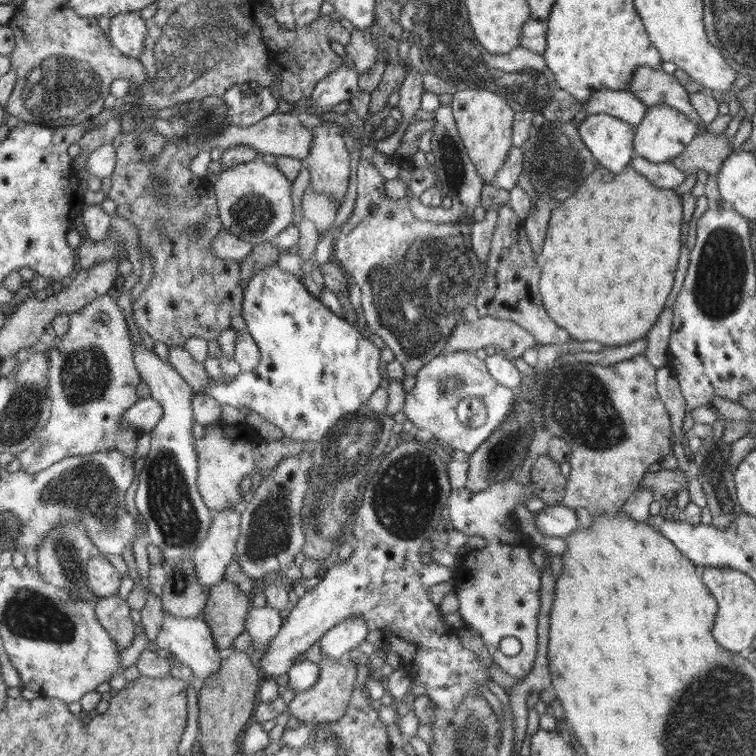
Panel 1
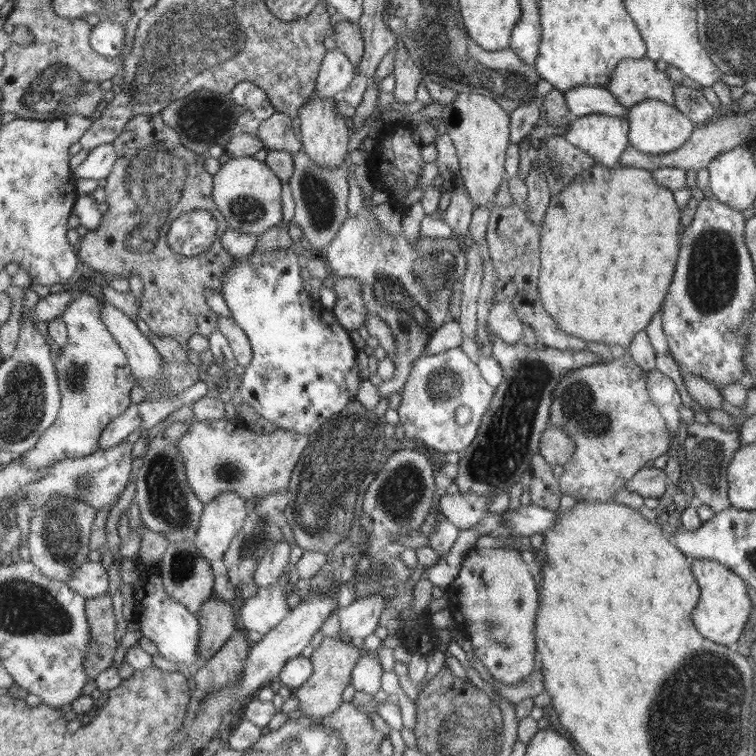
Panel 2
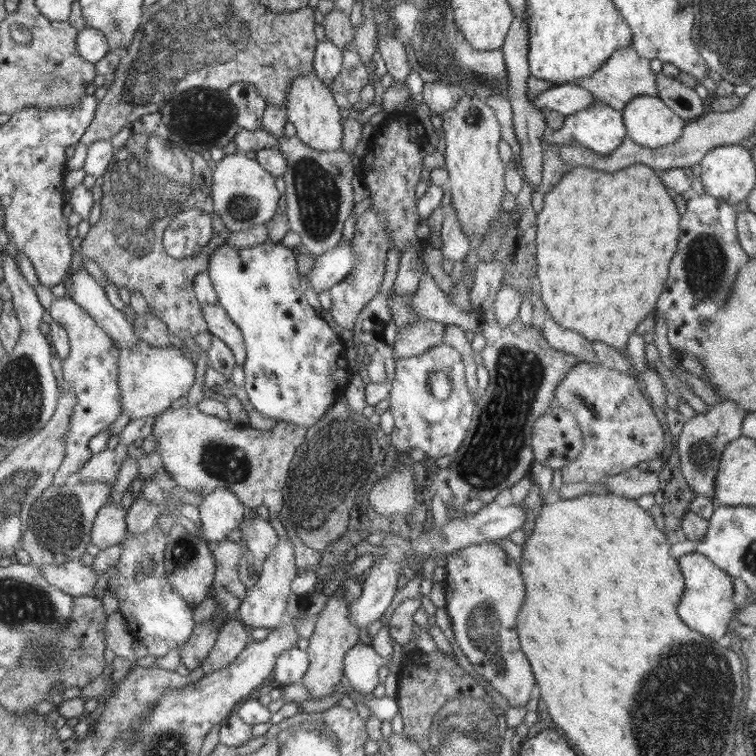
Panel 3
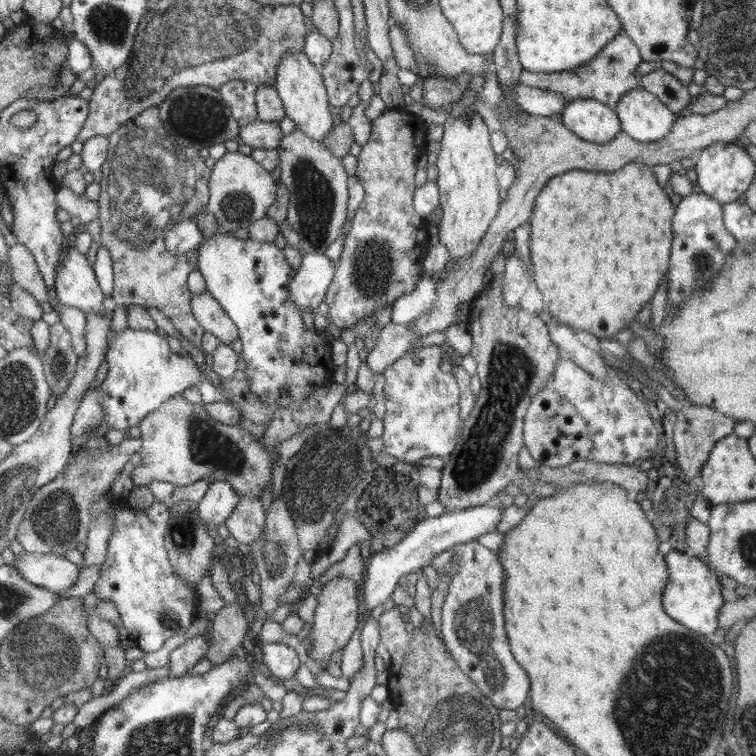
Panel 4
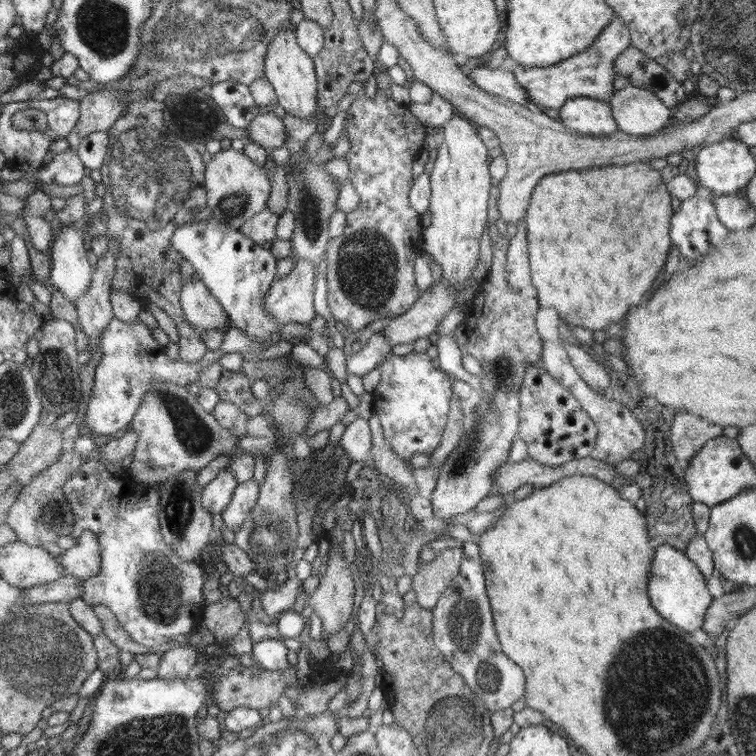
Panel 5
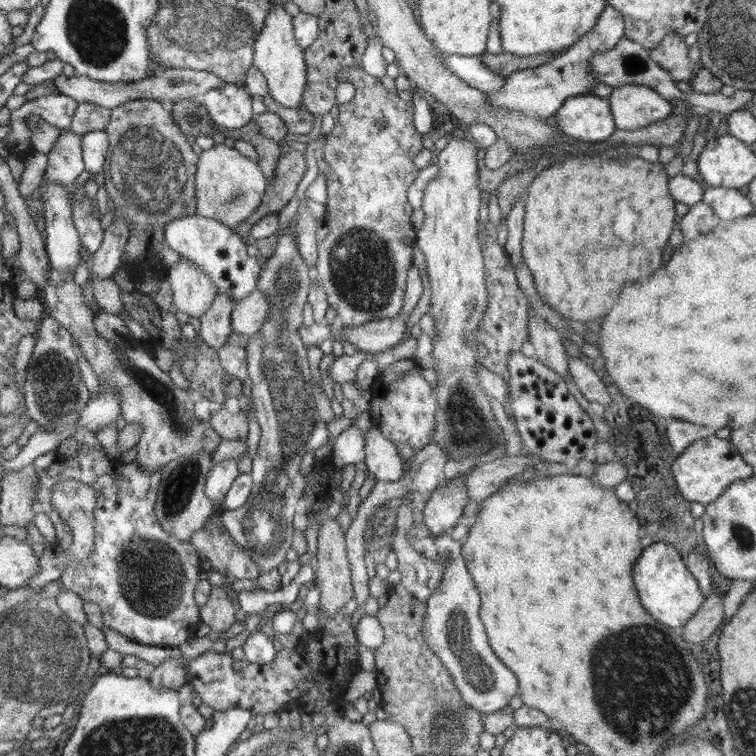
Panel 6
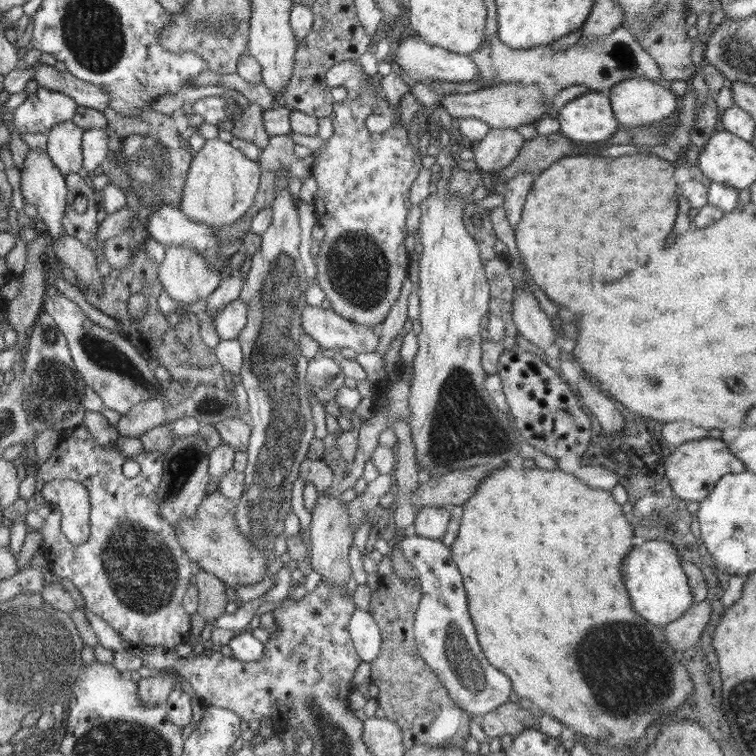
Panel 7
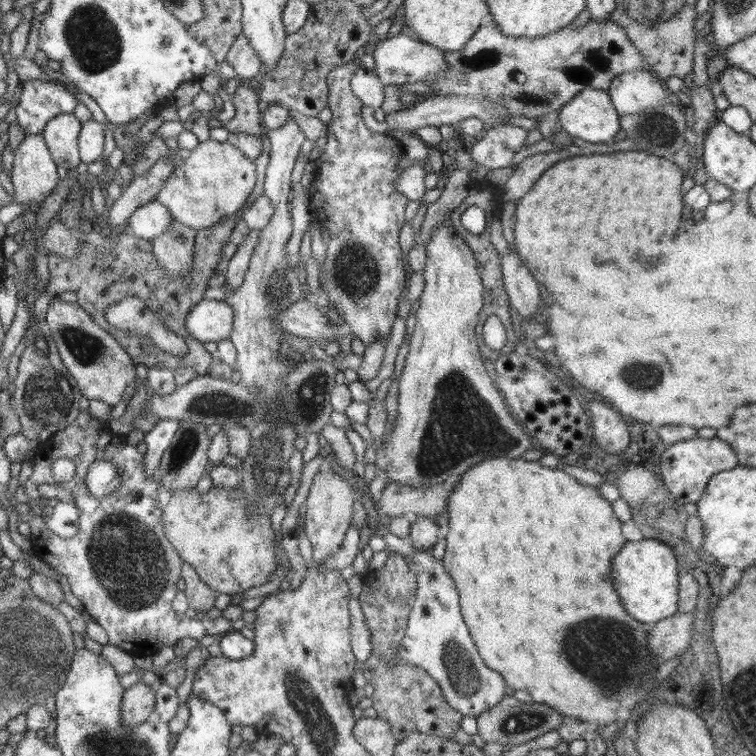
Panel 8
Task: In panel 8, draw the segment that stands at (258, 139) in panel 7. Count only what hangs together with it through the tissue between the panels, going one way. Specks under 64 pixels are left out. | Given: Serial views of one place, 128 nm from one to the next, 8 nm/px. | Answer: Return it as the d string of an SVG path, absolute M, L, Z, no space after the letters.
M244 84L239 85L232 96L235 116L228 122L224 122L222 127L229 132L242 132L261 138L266 130L261 118L263 106L259 103L259 96Z

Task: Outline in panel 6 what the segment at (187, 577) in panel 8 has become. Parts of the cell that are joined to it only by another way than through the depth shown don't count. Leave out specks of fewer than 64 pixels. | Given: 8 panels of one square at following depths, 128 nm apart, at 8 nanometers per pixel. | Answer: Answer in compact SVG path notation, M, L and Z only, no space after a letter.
M212 571L205 576L212 592L208 602L199 607L199 617L212 632L226 632L232 624L236 624L236 608L228 593L222 589L222 584L229 581L227 577L218 572Z

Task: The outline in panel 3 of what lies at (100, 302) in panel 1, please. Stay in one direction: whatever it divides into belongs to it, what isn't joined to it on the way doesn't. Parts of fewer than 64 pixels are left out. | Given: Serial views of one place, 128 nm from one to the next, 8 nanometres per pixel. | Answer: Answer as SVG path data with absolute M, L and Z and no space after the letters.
M66 296L52 300L50 315L53 321L64 326L69 337L69 356L62 364L63 388L76 396L69 426L63 437L66 453L55 481L55 486L60 487L72 481L78 469L93 455L89 448L90 440L102 429L109 427L122 412L122 397L118 385L120 349L94 323L84 308Z

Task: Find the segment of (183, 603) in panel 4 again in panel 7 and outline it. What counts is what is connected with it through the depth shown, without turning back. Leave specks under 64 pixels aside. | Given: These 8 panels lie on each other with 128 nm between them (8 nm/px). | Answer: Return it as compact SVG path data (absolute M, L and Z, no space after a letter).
M80 425L78 428L72 430L63 430L60 435L60 440L58 447L52 451L50 457L39 467L36 472L36 478L40 482L36 482L38 490L36 490L36 498L40 498L40 486L50 482L54 479L72 479L78 481L88 489L88 495L90 495L90 534L88 540L84 544L74 544L70 542L66 535L62 533L60 529L60 520L56 522L51 522L51 520L46 520L44 522L40 531L42 531L42 536L44 537L42 554L49 561L49 566L51 573L55 575L58 579L70 580L78 590L82 593L82 596L85 600L85 608L97 614L102 620L106 621L120 636L124 641L134 643L135 645L148 645L148 646L157 646L164 648L174 648L177 644L187 642L191 637L190 632L190 613L184 610L184 605L182 605L182 598L186 594L186 590L191 585L190 580L192 580L192 561L188 557L188 553L184 551L180 541L178 541L178 535L174 531L174 526L168 524L162 516L160 516L159 510L159 500L157 496L157 490L162 478L164 476L164 454L158 451L143 451L138 455L132 456L129 459L134 460L140 464L141 471L134 478L127 478L122 473L122 465L127 461L128 458L120 454L116 449L109 450L103 447L100 447L91 437L90 434L85 430L84 426Z

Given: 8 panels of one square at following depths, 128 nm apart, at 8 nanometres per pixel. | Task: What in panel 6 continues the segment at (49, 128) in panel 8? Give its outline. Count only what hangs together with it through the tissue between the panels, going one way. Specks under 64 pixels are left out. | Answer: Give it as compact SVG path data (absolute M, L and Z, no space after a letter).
M69 129L61 130L58 140L47 154L48 165L43 178L50 182L60 182L60 186L70 188L85 170L81 146L82 137Z

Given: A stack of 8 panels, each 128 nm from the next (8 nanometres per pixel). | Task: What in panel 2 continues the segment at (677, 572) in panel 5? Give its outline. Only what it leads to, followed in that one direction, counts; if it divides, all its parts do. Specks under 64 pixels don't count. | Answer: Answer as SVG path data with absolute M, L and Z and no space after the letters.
M691 559L691 572L700 585L700 602L692 612L692 621L698 632L712 642L730 646L742 638L744 626L752 614L753 604L748 595L748 586L744 579L725 568L719 562L706 559Z

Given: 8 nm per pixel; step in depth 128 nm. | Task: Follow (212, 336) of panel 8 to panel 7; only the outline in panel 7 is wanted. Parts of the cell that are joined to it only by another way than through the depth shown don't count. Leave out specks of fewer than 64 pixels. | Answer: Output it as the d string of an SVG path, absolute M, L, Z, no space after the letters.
M242 300L230 302L215 317L215 326L221 340L237 339L242 330L248 325L249 307Z

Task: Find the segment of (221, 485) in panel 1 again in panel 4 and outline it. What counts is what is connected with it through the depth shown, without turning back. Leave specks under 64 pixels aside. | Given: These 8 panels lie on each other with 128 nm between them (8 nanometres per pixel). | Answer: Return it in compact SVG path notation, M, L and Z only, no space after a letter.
M332 383L324 388L318 388L308 398L308 402L304 402L300 406L299 410L286 408L286 410L274 411L271 424L266 428L262 440L254 440L254 436L239 425L229 426L214 420L206 412L202 403L191 403L182 396L174 396L174 398L164 402L158 410L154 410L140 421L141 450L139 454L141 455L141 464L133 471L132 482L134 485L147 485L152 480L160 480L171 482L176 487L194 484L196 480L210 480L210 483L228 482L239 496L260 499L266 486L270 486L272 482L274 462L276 460L280 462L278 444L292 438L292 436L302 434L306 428L327 424L334 407L342 401L342 398L348 393L348 389L348 385Z

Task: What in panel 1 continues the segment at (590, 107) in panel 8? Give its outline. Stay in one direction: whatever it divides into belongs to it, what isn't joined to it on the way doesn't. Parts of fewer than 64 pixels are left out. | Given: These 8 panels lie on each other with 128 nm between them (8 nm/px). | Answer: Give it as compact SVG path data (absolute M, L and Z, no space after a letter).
M606 113L587 115L578 126L584 145L604 168L622 172L635 157L635 127Z

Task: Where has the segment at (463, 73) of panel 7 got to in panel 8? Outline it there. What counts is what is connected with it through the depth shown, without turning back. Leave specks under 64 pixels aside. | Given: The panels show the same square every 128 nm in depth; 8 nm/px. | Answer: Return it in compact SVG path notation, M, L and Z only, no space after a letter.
M401 32L399 35L382 39L374 46L372 52L374 57L374 69L370 73L375 81L382 81L384 86L390 83L395 85L414 84L414 82L424 81L428 74L444 74L448 72L448 61L444 57L444 51L432 46L420 39L414 39L412 35Z

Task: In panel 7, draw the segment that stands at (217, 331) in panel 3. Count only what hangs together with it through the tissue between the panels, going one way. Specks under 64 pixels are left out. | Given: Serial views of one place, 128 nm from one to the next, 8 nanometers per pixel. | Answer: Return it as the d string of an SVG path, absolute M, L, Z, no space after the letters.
M168 246L166 247L166 256L162 264L156 267L156 279L160 280L162 288L166 290L172 300L176 300L180 306L188 306L198 300L208 299L214 293L221 283L221 275L212 269L208 269L207 262L198 252L186 246Z

